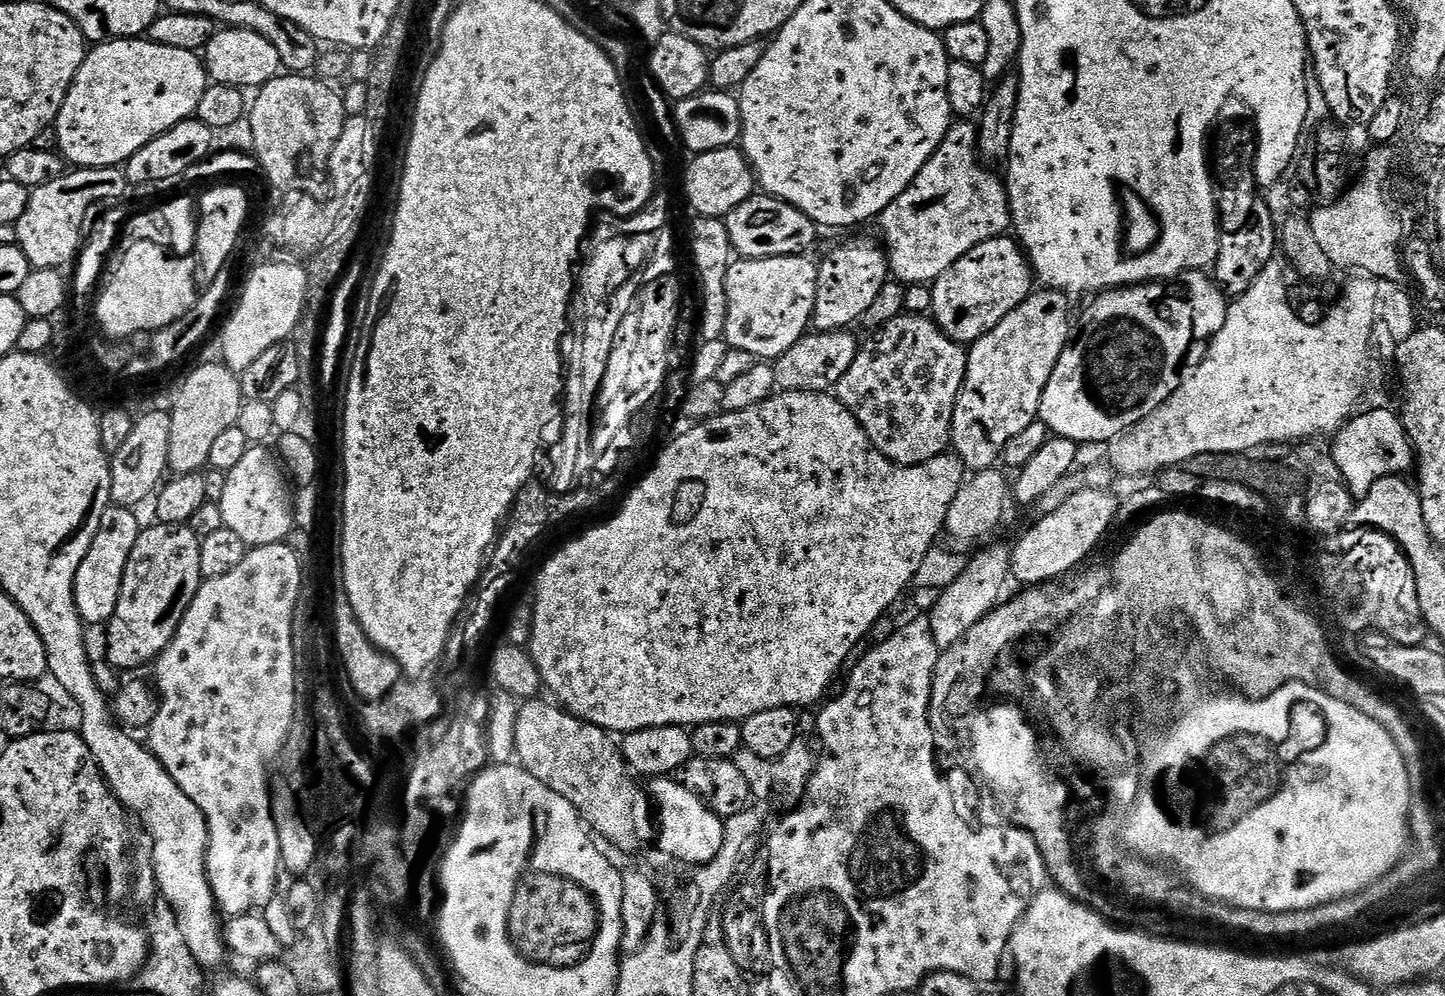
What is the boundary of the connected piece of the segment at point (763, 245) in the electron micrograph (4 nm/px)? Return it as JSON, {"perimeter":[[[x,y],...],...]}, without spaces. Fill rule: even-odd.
{"perimeter":[[[754,194],[723,217],[726,238],[736,256],[746,260],[797,255],[802,249],[804,233],[812,230],[812,221],[796,208],[767,194]]]}

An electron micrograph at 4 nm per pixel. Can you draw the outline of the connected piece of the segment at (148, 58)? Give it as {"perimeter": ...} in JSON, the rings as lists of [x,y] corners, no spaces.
{"perimeter":[[[112,38],[93,48],[67,81],[64,101],[62,96],[54,112],[55,151],[76,168],[127,164],[142,146],[189,119],[210,84],[201,57],[190,50],[174,50],[147,38]]]}

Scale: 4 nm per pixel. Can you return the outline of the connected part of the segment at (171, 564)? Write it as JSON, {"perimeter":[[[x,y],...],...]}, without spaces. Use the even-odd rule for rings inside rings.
{"perimeter":[[[150,524],[136,538],[130,554],[125,557],[117,583],[116,598],[112,611],[105,621],[102,634],[102,658],[116,670],[132,670],[142,664],[151,663],[160,655],[171,640],[171,629],[161,628],[166,614],[173,606],[182,586],[186,582],[188,568],[186,552],[192,554],[199,551],[199,543],[195,531],[188,526]]]}

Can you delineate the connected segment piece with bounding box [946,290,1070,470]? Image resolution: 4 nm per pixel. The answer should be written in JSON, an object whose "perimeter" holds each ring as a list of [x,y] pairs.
{"perimeter":[[[1059,290],[1043,291],[1038,294],[1036,292],[1022,301],[1016,309],[1006,314],[996,326],[977,338],[967,349],[968,365],[964,368],[964,385],[951,401],[950,427],[946,432],[951,451],[965,469],[988,470],[995,465],[992,463],[999,458],[1000,451],[1008,444],[1008,439],[1019,434],[1020,427],[1024,424],[1024,407],[1027,406],[1028,399],[1031,396],[1032,399],[1039,397],[1045,382],[1050,378],[1052,368],[1056,365],[1060,351],[1069,339],[1070,328],[1068,332],[1068,320],[1064,317],[1069,297]]]}

